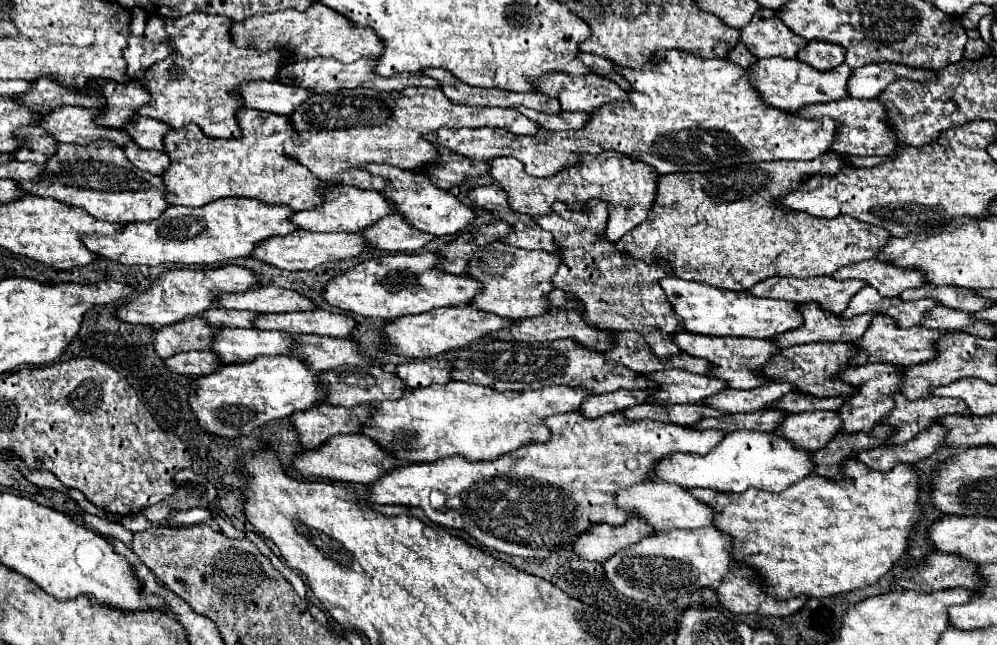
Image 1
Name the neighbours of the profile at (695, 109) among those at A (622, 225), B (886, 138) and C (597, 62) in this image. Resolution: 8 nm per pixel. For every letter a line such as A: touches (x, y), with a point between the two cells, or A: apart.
A: touches (625, 155)
B: touches (820, 117)
C: touches (622, 76)

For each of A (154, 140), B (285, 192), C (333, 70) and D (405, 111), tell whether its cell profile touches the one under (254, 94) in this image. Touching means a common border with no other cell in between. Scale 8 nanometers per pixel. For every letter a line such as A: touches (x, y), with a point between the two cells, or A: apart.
A: apart
B: touches (264, 111)
C: touches (294, 85)
D: touches (301, 104)

